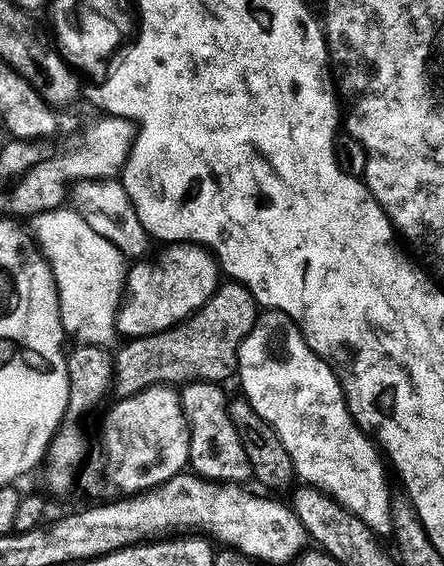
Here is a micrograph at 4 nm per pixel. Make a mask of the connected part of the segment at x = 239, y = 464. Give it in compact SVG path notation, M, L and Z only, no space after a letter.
M190 381L182 384L179 400L189 429L189 467L194 474L214 483L246 484L252 478L249 457L241 445L241 437L227 412L229 395L218 382Z

